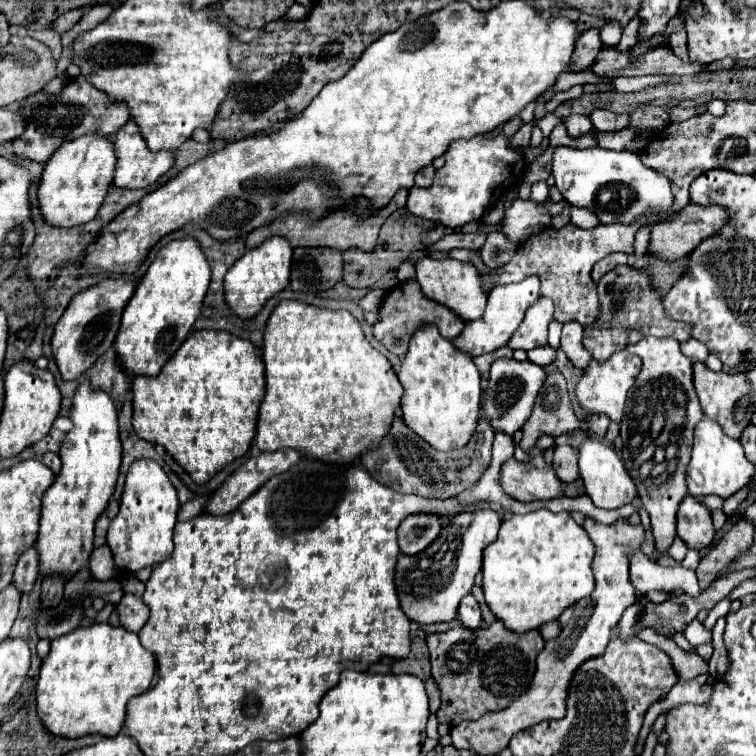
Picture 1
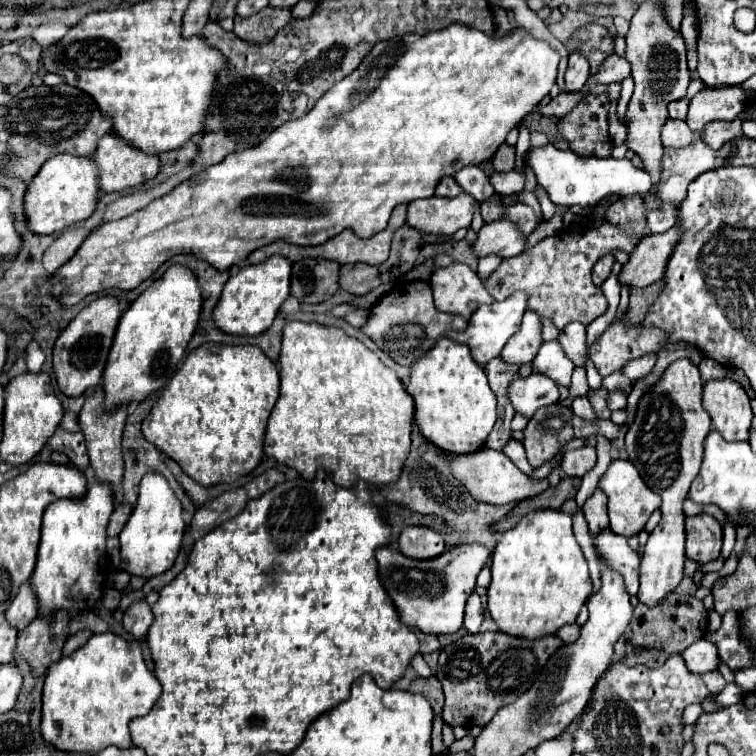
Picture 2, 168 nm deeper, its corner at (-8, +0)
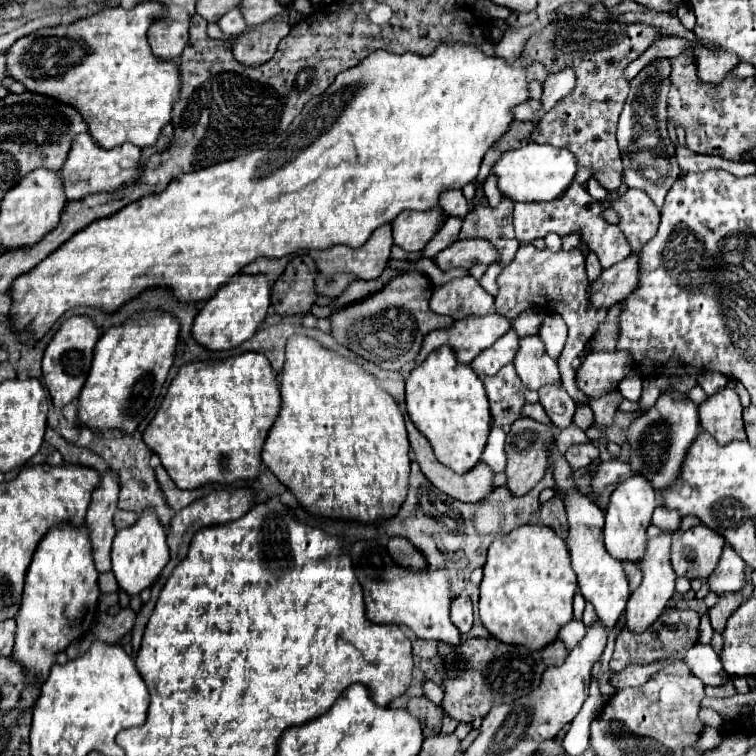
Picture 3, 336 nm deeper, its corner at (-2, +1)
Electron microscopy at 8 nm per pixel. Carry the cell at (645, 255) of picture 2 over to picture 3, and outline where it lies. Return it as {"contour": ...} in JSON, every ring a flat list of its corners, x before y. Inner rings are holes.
{"contour":[[628,256,626,260,604,270,596,280,590,282,592,306,612,308,620,304,638,286,638,258]]}

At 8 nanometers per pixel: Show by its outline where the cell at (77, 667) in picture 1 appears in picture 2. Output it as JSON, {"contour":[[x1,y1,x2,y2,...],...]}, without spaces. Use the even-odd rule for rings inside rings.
{"contour":[[96,633,86,645,78,647,68,657,62,657,48,667,44,695,42,695,42,737,64,751,90,751,98,753,108,745,128,749,132,745,128,721,146,715,158,701,162,687,154,673,146,667,138,641,128,641,116,633]]}

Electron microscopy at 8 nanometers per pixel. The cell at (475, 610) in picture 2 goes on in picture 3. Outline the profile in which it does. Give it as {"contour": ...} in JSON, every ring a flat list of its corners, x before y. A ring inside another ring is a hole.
{"contour":[[458,596,452,600,450,606,450,616,454,626,460,630,460,634,470,632,472,628,472,602,468,596]]}

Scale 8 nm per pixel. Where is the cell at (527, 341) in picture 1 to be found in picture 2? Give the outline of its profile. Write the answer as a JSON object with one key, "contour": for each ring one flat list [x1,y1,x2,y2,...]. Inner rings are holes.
{"contour":[[526,311,522,319,520,331,504,345,504,351,500,353,504,361,508,363,528,363,536,357,536,351,542,343,542,317,538,311]]}

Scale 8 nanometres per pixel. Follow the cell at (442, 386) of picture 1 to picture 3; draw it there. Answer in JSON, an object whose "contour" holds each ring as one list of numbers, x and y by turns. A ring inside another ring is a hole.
{"contour":[[450,346,434,350,418,368,406,374,406,408,414,426,432,444,438,462,458,474,466,474,480,462,490,434,486,390,476,372,456,360]]}

